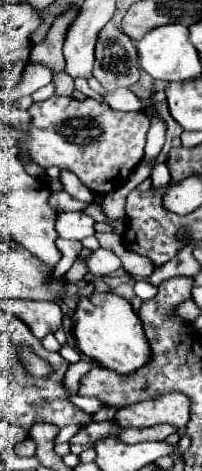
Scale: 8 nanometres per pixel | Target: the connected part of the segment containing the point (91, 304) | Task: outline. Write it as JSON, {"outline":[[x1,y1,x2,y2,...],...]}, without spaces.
{"outline":[[92,293,90,297,82,297,72,319,76,347,98,365,112,369,120,375,130,375,150,361,152,349,144,335,142,321,124,297,114,293]]}

